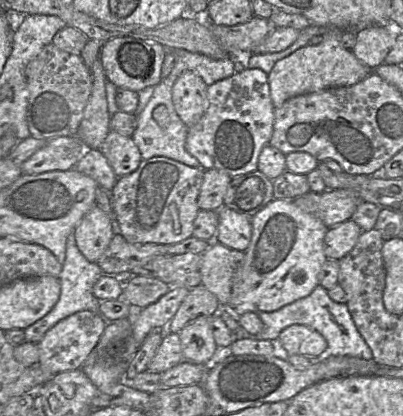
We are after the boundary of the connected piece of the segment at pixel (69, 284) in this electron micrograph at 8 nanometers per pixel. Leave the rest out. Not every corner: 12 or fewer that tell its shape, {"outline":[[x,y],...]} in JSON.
{"outline":[[67,237],[59,300],[24,329],[39,343],[50,328],[76,312],[99,313],[93,286],[104,273]]}

